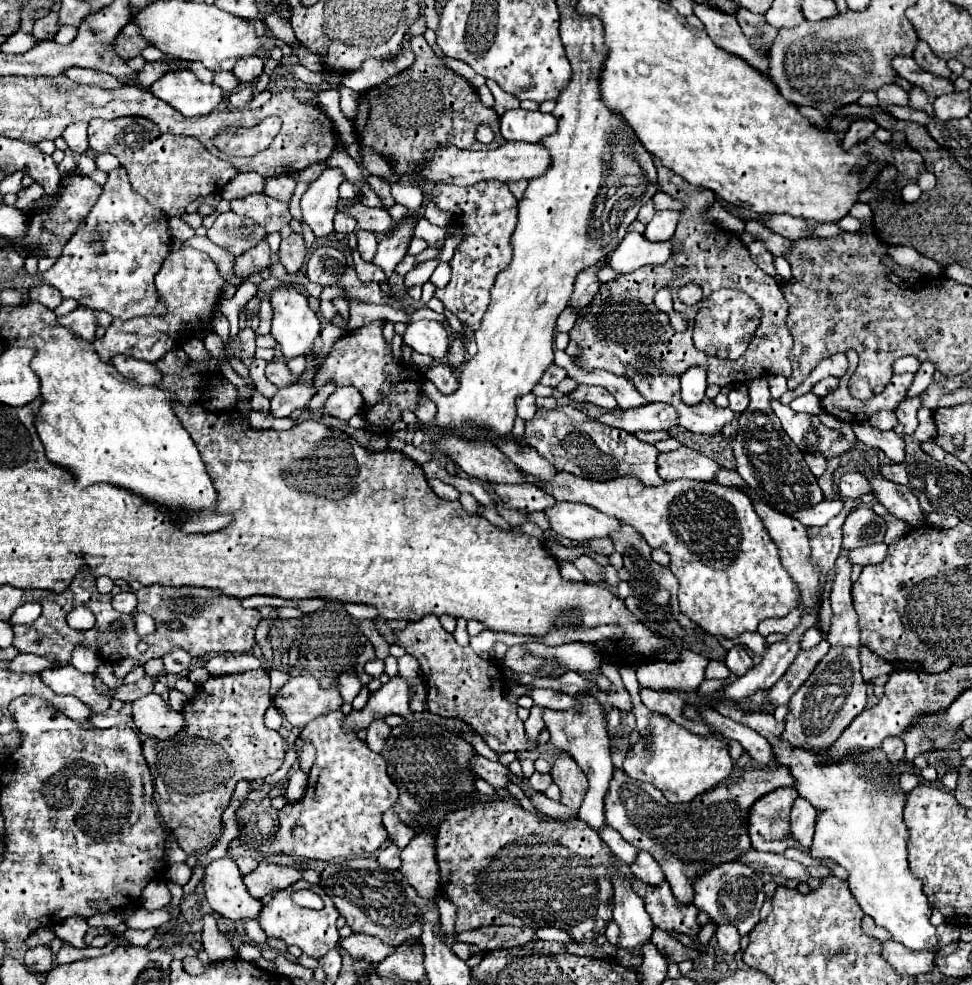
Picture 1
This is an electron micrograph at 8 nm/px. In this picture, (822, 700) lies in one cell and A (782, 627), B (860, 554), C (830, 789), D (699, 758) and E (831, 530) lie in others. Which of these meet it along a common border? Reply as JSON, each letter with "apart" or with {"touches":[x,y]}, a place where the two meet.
{"A":"apart","B":{"touches":[847,559]},"C":{"touches":[798,746]},"D":"apart","E":{"touches":[837,558]}}

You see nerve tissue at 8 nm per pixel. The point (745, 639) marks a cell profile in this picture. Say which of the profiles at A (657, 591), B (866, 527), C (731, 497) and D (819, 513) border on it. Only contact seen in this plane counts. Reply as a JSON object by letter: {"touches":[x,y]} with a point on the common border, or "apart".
{"A":{"touches":[720,643]},"B":"apart","C":{"touches":[737,636]},"D":"apart"}

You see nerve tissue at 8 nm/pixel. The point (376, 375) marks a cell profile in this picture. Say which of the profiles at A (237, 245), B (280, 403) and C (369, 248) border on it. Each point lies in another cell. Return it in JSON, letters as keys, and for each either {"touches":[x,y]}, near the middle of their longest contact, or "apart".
{"A":"apart","B":{"touches":[316,375]},"C":"apart"}

